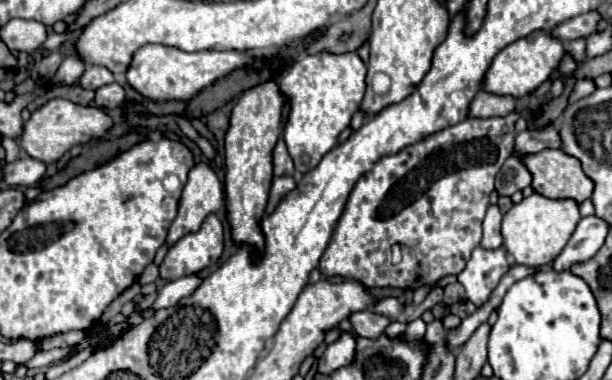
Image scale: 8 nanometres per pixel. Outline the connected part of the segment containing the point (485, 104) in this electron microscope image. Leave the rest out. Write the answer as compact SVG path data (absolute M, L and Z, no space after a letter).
M480 91L470 103L470 117L504 117L514 111L516 99L510 95L496 95Z

